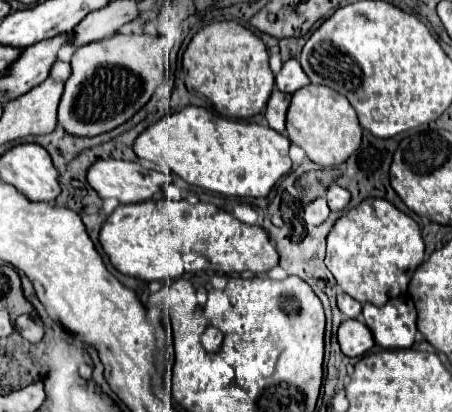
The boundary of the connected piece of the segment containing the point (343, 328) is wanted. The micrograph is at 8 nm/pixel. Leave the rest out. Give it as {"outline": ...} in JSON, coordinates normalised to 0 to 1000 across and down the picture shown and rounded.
{"outline":[[[761,777],[748,796],[748,830],[765,864],[801,864],[827,840],[827,816],[796,777]]]}

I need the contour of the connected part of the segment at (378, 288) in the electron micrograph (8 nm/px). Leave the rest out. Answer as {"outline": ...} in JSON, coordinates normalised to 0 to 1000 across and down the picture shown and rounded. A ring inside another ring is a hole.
{"outline":[[[814,481],[788,505],[774,505],[757,529],[743,534],[739,558],[726,568],[726,607],[721,607],[721,646],[739,665],[748,694],[774,714],[792,733],[819,733],[832,743],[850,743],[863,723],[876,723],[898,709],[903,684],[916,655],[938,631],[938,583],[925,544],[858,485]]]}

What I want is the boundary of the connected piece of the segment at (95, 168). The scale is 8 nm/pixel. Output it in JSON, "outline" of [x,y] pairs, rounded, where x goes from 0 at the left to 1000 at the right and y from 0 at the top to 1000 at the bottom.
{"outline":[[[217,388],[195,408],[195,447],[221,481],[261,481],[270,495],[323,490],[372,442],[372,422],[323,413],[305,393]]]}

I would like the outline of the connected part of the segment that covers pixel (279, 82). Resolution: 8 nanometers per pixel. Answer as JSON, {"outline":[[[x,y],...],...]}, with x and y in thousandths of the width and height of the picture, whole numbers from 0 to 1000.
{"outline":[[[637,146],[628,150],[624,170],[611,180],[611,209],[619,223],[633,223],[633,228],[650,228],[655,218],[664,218],[668,209],[686,204],[681,184],[673,180],[668,160],[659,146]]]}

